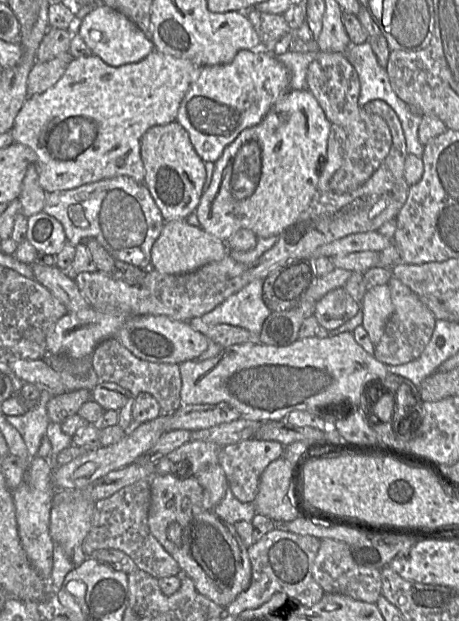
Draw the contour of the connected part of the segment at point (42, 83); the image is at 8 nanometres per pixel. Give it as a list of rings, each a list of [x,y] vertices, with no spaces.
[[[68,52],[46,62],[37,61],[28,76],[28,96],[43,93],[53,87],[64,74],[71,59]]]

